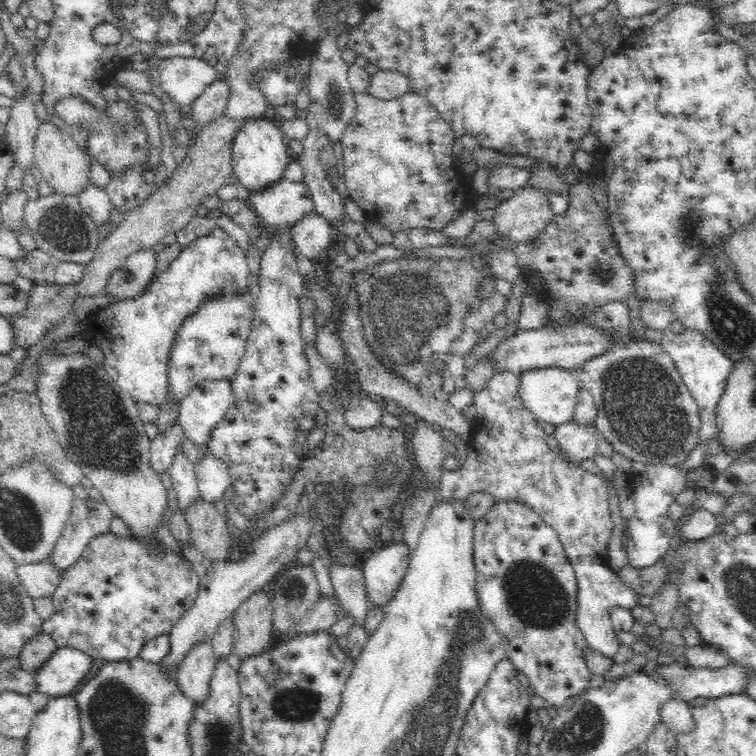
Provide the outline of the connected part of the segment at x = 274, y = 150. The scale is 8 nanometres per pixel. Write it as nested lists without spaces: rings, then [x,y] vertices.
[[[262,116],[250,117],[246,126],[234,138],[232,158],[235,182],[247,194],[264,192],[270,186],[278,184],[283,179],[284,170],[294,160],[293,155],[288,153],[288,146],[284,144],[284,133],[278,121]]]

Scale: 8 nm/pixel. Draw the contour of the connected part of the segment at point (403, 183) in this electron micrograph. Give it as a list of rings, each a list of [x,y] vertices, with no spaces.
[[[410,91],[384,100],[372,94],[356,92],[354,118],[346,125],[338,140],[342,145],[344,178],[350,198],[362,208],[368,222],[388,229],[392,234],[410,229],[432,229],[440,232],[466,212],[468,174],[462,174],[454,160],[453,144],[456,138],[450,123],[421,94]]]

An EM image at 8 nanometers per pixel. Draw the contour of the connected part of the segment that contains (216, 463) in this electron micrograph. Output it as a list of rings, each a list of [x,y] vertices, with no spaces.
[[[206,454],[194,463],[193,469],[201,499],[208,504],[222,500],[226,488],[230,486],[229,474],[223,462]]]

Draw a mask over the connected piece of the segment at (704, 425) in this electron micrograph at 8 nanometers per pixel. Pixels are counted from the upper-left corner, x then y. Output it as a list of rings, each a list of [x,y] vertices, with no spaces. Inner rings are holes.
[[[669,328],[661,330],[662,338],[659,345],[672,359],[678,369],[682,383],[686,385],[694,402],[698,405],[700,426],[697,432],[696,447],[706,446],[716,434],[716,405],[724,394],[730,374],[733,374],[732,362],[713,342],[703,334],[690,329],[682,329],[676,334]]]

